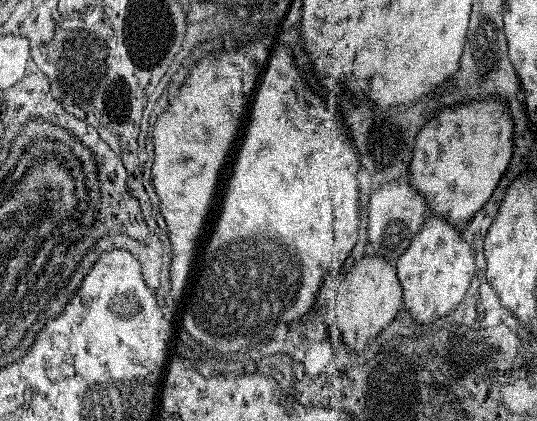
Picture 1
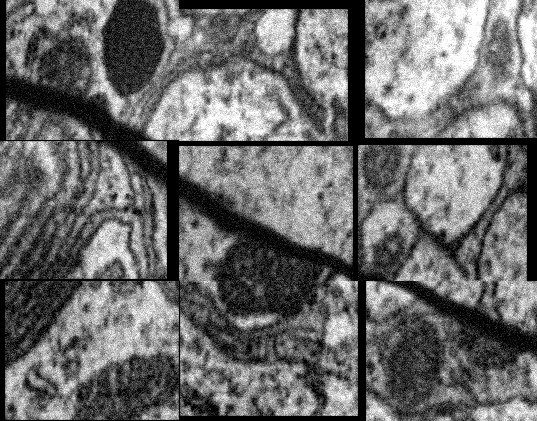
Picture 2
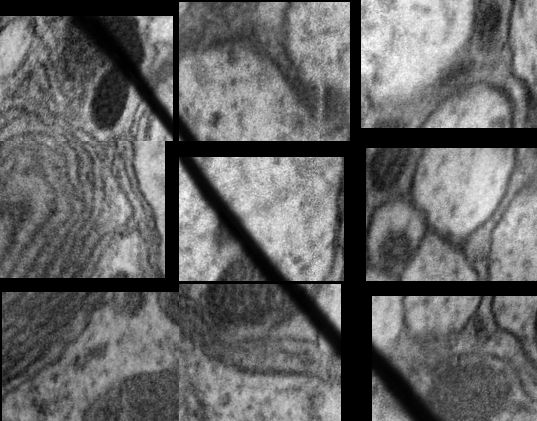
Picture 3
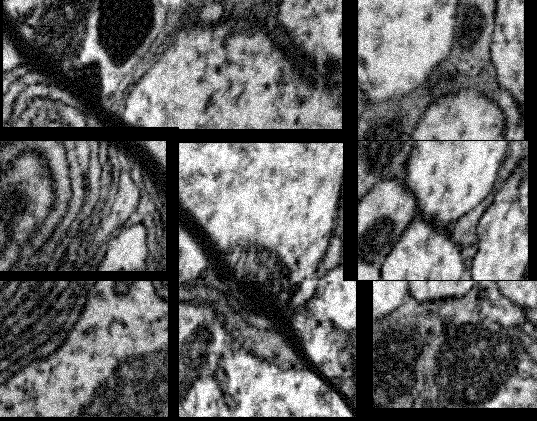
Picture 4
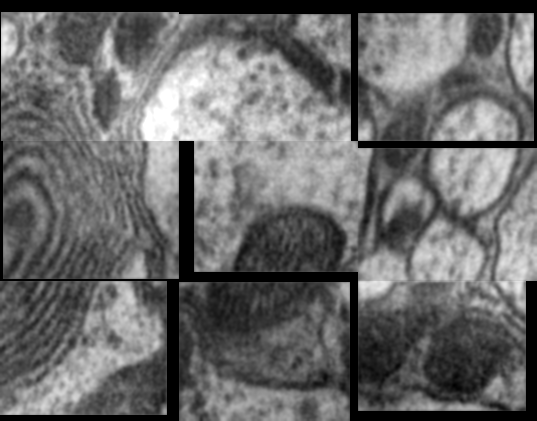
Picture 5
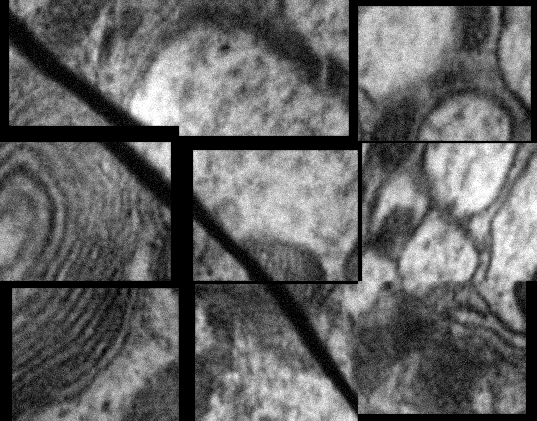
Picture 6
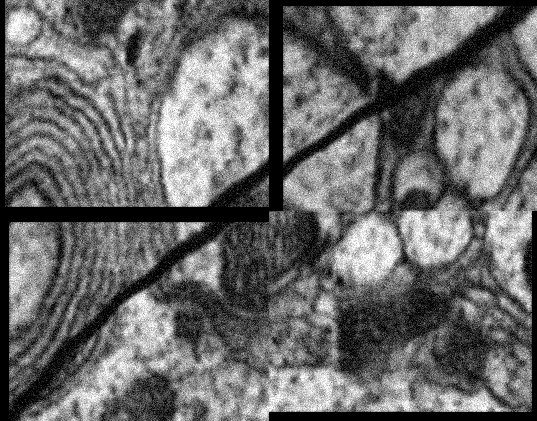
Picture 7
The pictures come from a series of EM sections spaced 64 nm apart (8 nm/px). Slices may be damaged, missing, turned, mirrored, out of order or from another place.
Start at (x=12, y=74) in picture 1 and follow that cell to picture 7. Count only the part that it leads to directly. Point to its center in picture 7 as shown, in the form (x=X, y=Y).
(x=22, y=26)

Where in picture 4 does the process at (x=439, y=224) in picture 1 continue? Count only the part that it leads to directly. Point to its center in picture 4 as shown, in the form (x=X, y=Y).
(x=423, y=273)

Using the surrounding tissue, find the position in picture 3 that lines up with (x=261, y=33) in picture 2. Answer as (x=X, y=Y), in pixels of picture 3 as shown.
(x=257, y=21)

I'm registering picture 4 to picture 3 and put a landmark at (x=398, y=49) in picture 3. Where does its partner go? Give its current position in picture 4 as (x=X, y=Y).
(x=387, y=56)

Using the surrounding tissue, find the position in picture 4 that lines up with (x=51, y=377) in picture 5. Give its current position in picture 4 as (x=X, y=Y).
(x=64, y=367)

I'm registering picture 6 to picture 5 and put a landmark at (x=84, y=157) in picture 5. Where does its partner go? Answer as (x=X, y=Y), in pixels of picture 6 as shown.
(x=87, y=146)

